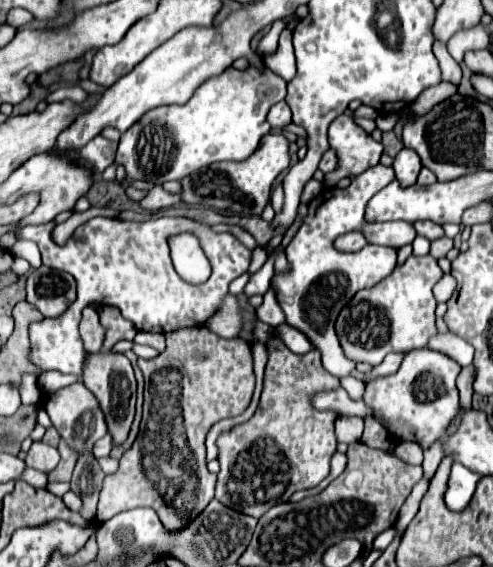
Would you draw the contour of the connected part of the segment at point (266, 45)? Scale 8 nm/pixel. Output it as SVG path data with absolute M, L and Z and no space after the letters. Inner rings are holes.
M278 20L278 22L274 22L274 24L272 24L270 32L262 36L262 40L258 42L258 48L256 48L256 54L260 56L260 60L264 60L264 56L270 56L270 54L274 54L274 52L276 52L278 36L280 36L282 28L284 28L284 22L282 22L282 20Z

